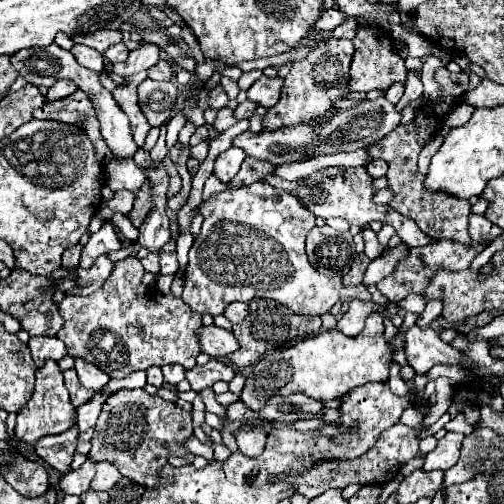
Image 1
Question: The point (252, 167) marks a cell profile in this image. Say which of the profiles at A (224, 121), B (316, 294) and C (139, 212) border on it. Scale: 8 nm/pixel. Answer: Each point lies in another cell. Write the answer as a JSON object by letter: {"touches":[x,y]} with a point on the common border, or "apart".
{"A":"apart","B":{"touches":[247,185]},"C":"apart"}

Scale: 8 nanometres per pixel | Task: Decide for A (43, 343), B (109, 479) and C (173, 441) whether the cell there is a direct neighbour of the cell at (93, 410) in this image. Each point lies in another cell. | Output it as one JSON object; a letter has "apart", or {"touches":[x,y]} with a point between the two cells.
{"A":"apart","B":"apart","C":{"touches":[99,412]}}

